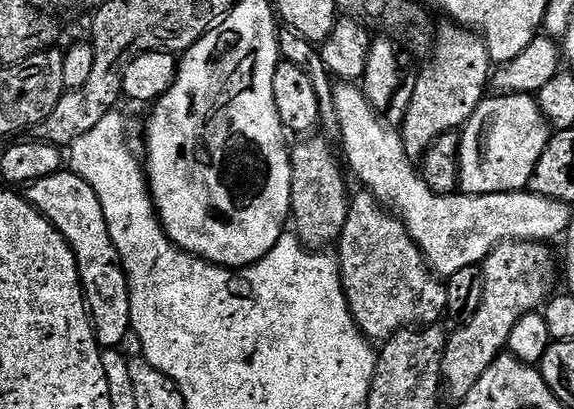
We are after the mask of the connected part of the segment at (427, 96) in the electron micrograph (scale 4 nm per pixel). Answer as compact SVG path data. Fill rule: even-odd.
M445 22L435 32L433 50L431 55L424 61L425 69L417 76L413 84L413 93L409 96L409 105L405 108L405 121L399 125L401 141L410 158L421 158L425 152L445 132L456 132L475 114L475 110L486 99L487 91L491 84L491 61L489 48L484 39L476 31L462 25Z

